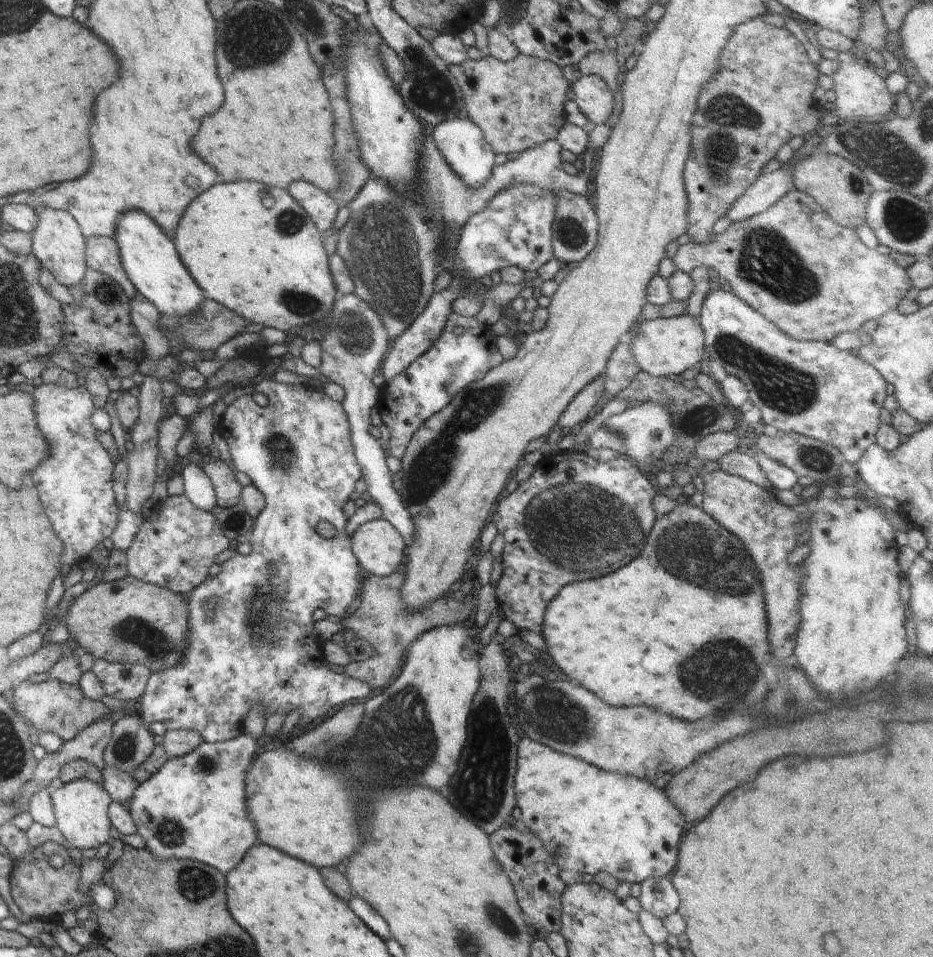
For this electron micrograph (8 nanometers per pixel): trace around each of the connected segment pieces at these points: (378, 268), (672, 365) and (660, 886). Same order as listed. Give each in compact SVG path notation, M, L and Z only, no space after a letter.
M426 134L423 138L424 156L418 160L422 168L422 188L418 192L418 200L410 200L406 204L406 200L394 196L380 178L371 177L350 202L350 217L338 232L336 254L346 262L355 286L353 293L380 316L391 341L402 336L412 320L424 312L434 292L434 282L441 271L438 254L434 250L442 232L448 236L450 244L456 244L466 220L482 212L488 200L500 190L508 190L516 184L530 184L551 191L568 190L582 196L588 183L586 176L570 176L561 168L563 160L560 152L563 148L556 139L550 139L521 152L515 160L496 164L492 168L492 176L480 188L468 188L450 164L446 164L432 136Z
M690 314L648 320L638 325L638 330L627 340L630 344L630 352L642 371L656 377L677 379L684 370L698 367L700 361L706 357L704 341L704 332L699 324L699 318L694 318Z
M669 876L644 879L640 886L639 901L646 912L663 919L678 910L680 897Z

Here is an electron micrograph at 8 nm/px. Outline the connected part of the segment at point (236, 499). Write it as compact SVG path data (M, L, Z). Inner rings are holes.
M211 460L204 465L203 470L214 486L218 506L226 508L240 503L242 485L236 480L235 468L222 460Z

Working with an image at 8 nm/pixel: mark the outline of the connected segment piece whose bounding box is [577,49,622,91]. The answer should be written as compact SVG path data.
M608 49L600 52L592 52L578 62L578 70L582 76L598 75L607 83L610 90L620 90L617 78L621 72L622 66L618 64L616 53Z

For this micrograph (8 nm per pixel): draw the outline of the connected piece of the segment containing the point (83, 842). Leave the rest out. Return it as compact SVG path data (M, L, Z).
M84 778L51 789L50 798L55 814L55 826L72 847L81 851L86 848L92 850L92 848L100 848L110 840L110 820L108 820L110 797L104 786L98 786L96 782Z

